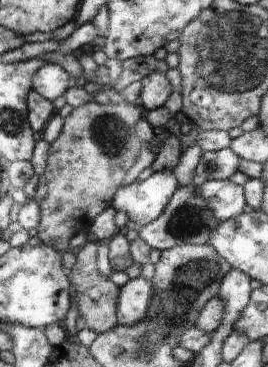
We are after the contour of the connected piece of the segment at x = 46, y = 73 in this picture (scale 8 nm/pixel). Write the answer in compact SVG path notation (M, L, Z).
M44 63L32 79L33 90L41 97L54 102L59 95L67 93L69 87L69 75L61 69L61 66Z

